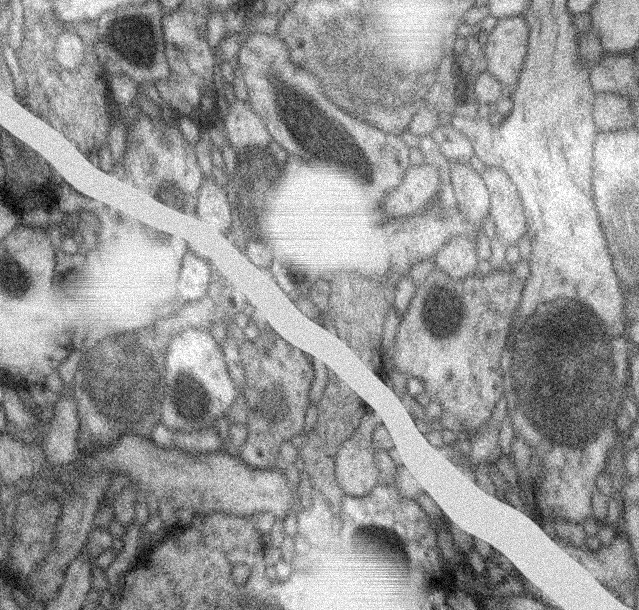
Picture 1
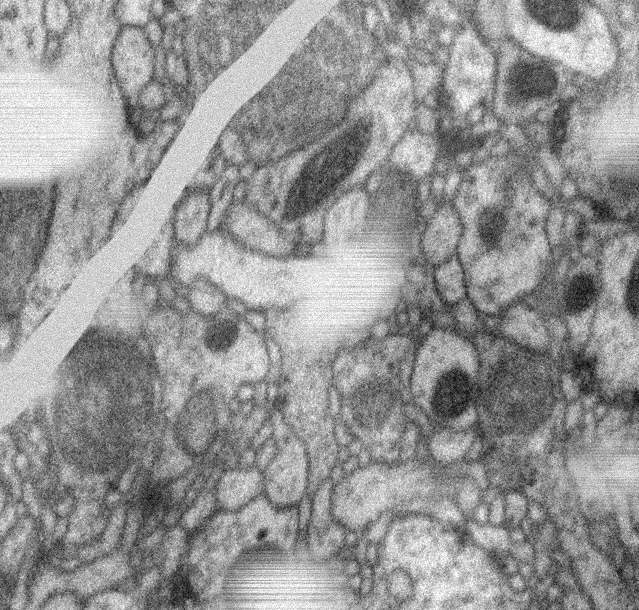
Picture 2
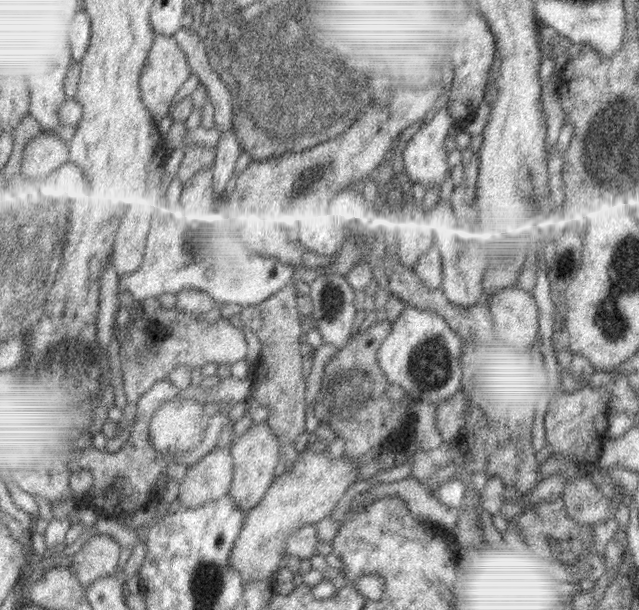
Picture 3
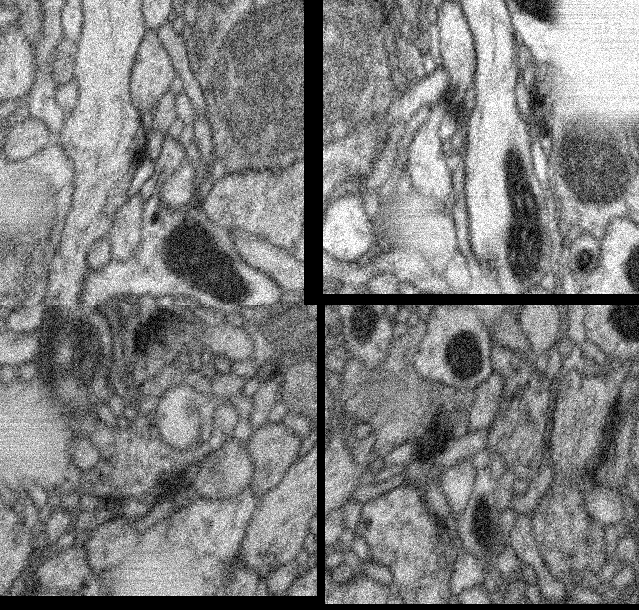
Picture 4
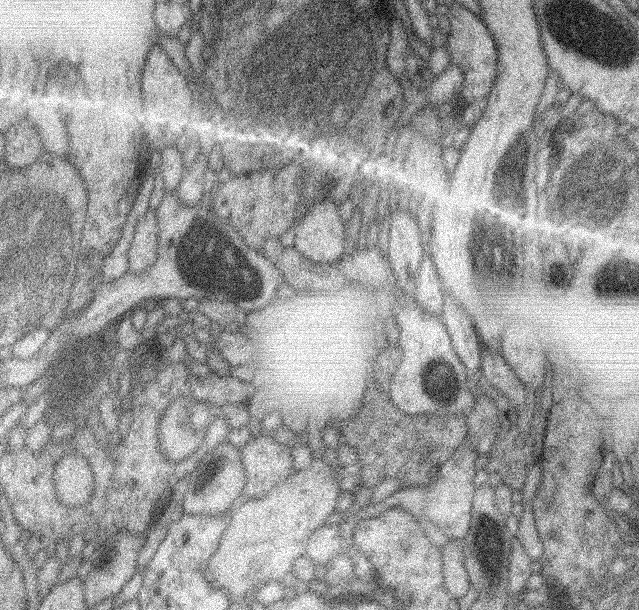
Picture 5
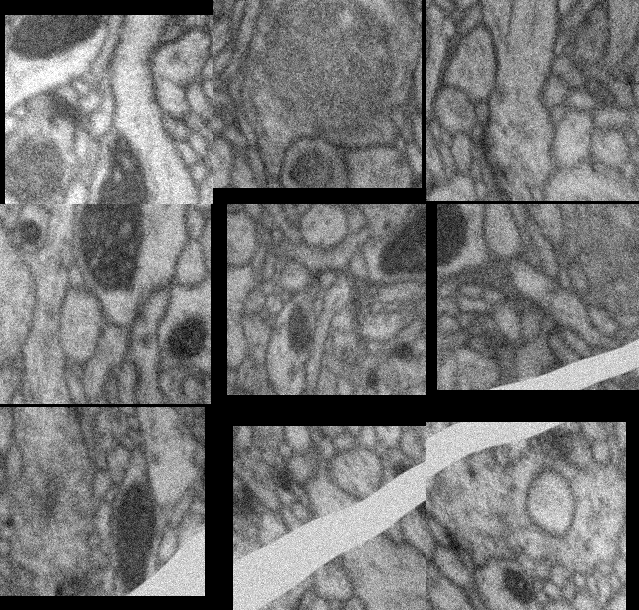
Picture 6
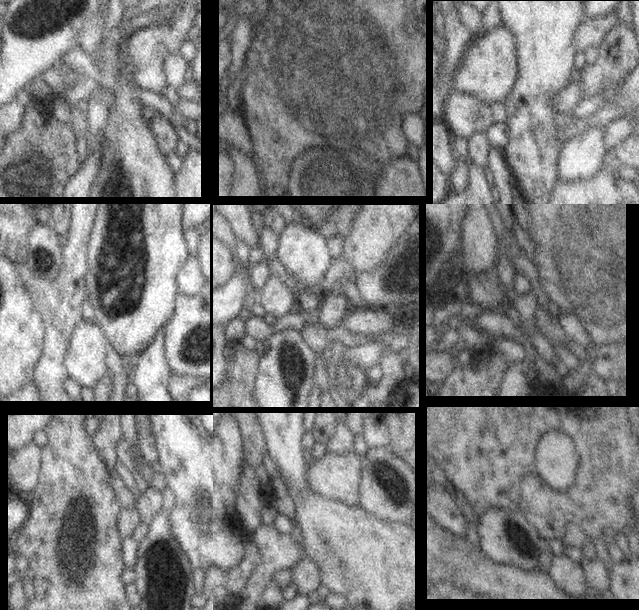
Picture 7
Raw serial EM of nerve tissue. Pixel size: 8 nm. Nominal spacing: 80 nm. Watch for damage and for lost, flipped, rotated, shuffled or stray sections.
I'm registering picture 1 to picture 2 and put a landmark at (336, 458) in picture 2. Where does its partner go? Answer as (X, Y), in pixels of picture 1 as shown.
(307, 458)

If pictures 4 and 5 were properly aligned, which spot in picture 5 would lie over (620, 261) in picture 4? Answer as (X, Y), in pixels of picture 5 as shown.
(587, 278)

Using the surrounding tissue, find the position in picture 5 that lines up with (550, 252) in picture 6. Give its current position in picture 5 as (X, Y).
(95, 271)

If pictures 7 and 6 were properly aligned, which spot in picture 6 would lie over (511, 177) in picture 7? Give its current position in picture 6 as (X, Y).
(499, 174)

